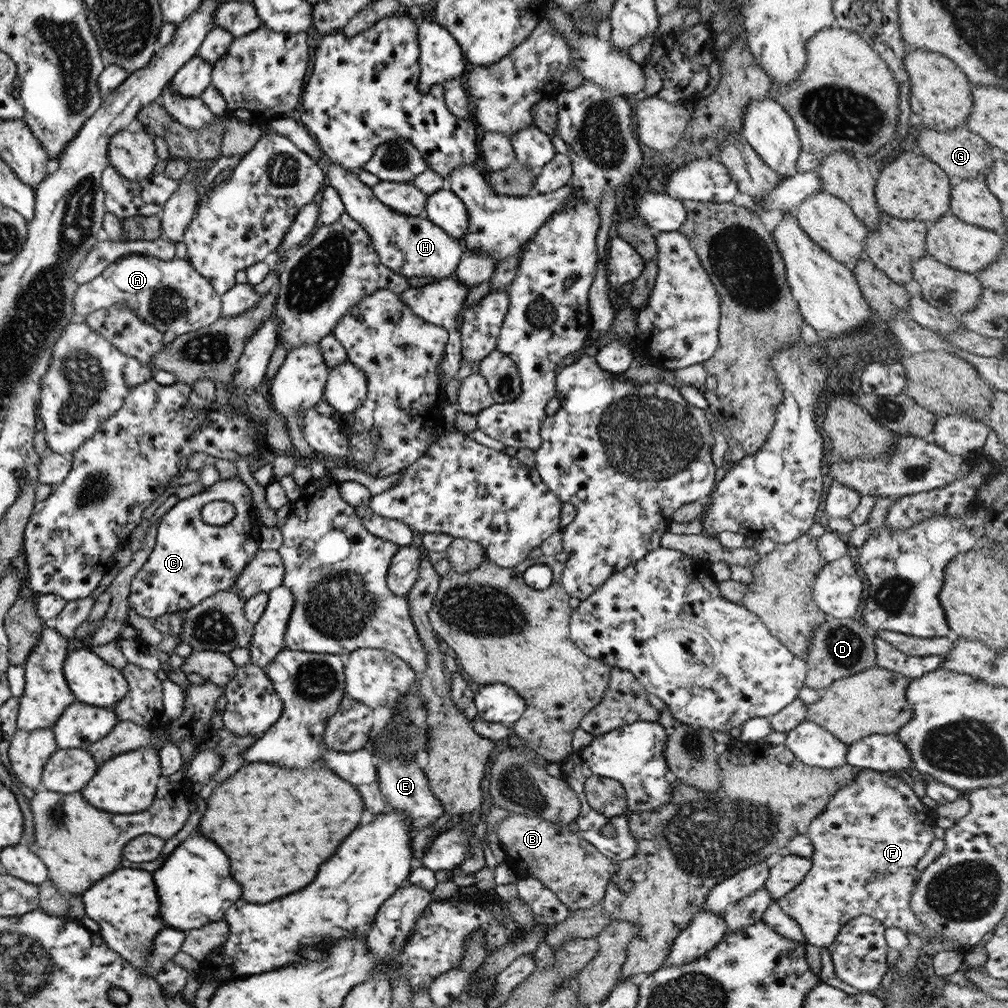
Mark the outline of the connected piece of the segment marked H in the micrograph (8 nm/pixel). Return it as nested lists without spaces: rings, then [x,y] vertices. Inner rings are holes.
[[[330,158],[328,166],[330,186],[337,190],[346,213],[368,231],[380,262],[385,267],[411,280],[427,276],[439,279],[454,274],[464,251],[461,242],[446,234],[426,216],[406,216],[390,210],[374,196],[371,187],[358,179],[357,171],[343,168]]]

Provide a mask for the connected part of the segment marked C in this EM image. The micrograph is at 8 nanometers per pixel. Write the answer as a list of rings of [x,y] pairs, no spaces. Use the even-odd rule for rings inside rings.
[[[238,477],[219,479],[203,492],[198,492],[185,500],[179,500],[169,512],[162,516],[158,524],[155,546],[142,568],[132,579],[128,597],[132,610],[139,617],[150,620],[178,612],[178,610],[187,611],[218,591],[231,590],[238,580],[238,575],[242,573],[246,565],[250,564],[259,549],[259,539],[263,528],[260,521],[259,513],[253,505],[250,488]],[[218,500],[232,504],[236,511],[234,518],[220,526],[204,523],[200,512],[206,504]]]

